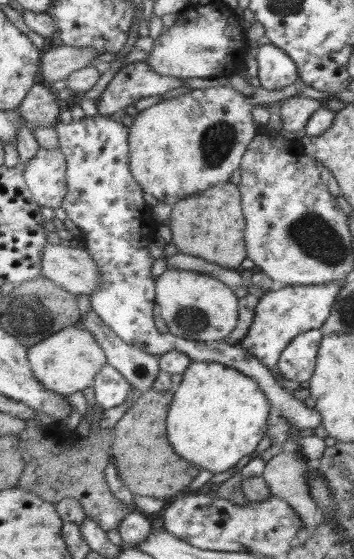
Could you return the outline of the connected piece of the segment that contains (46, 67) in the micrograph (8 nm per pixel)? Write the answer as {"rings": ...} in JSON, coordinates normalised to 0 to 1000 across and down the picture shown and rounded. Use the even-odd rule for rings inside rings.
{"rings":[[[184,79],[150,81],[144,88],[127,89],[113,106],[113,123],[121,141],[136,147],[184,143],[212,127],[237,120],[254,120],[257,109],[277,100],[260,84],[201,84]]]}

